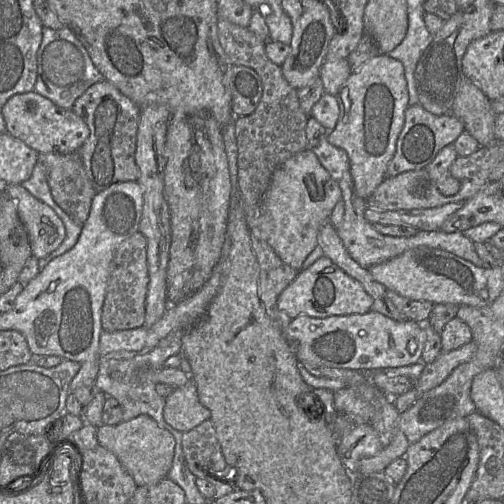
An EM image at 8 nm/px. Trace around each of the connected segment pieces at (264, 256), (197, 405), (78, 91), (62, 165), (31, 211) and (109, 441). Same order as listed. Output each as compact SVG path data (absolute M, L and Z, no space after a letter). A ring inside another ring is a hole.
M252 234L251 245L259 264L259 298L269 318L284 332L291 319L278 309L278 298L299 271L284 263L267 242Z
M190 380L165 399L163 417L175 430L185 433L209 420L211 412L200 402L196 385Z
M67 26L61 29L42 28L42 40L36 59L37 78L34 90L64 109L72 109L78 97L91 85L103 79L83 44Z
M38 153L37 163L46 177L54 201L76 224L83 225L97 192L78 153Z
M21 184L7 185L7 193L14 200L18 215L27 231L32 255L41 259L56 250L65 238L65 226L55 211L35 198Z
M139 415L117 425L102 425L97 430L101 446L112 452L137 486L154 485L166 478L172 466L175 439L148 415Z

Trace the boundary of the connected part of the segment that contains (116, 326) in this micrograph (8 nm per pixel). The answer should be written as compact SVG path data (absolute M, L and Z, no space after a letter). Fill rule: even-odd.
M138 230L125 239L114 252L102 306L103 331L129 330L144 325L148 284L147 241Z

